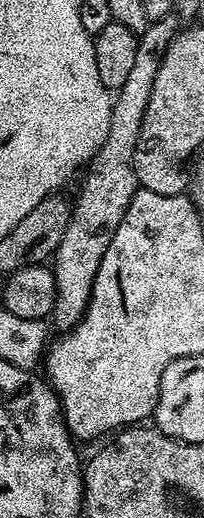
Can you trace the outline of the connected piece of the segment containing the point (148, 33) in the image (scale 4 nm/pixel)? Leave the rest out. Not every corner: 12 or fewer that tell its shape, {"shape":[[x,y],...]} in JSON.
{"shape":[[177,17],[138,35],[108,140],[85,167],[52,259],[52,322],[85,314],[140,189],[134,153]]}

